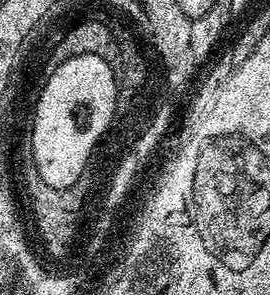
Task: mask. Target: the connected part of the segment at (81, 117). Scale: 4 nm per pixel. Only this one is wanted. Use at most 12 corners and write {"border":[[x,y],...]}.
{"border":[[82,56],[46,74],[38,179],[73,186],[111,116],[111,72]]}

